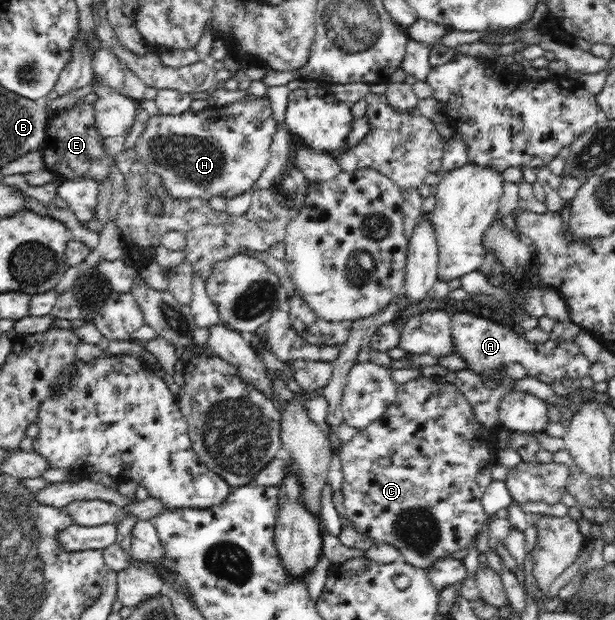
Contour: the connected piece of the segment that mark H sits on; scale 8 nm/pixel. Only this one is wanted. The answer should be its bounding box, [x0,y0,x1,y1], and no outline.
[134,94,277,199]

